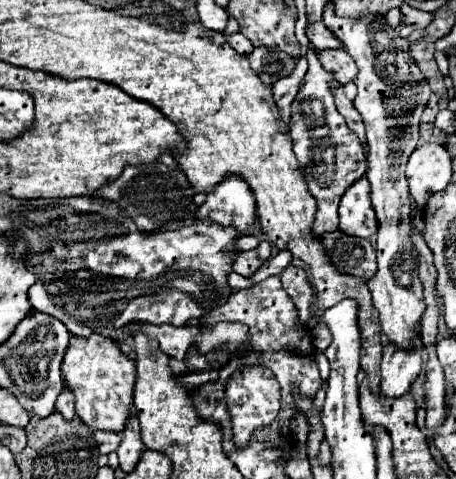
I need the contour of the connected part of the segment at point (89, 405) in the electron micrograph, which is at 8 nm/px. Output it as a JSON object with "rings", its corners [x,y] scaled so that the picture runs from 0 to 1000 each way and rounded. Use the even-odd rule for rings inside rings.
{"rings":[[[202,697],[197,706],[158,701],[136,756],[136,781],[149,810],[167,827],[167,864],[184,885],[193,885],[202,898],[268,902],[276,873],[289,864],[298,756],[268,739],[246,706],[215,697]]]}

